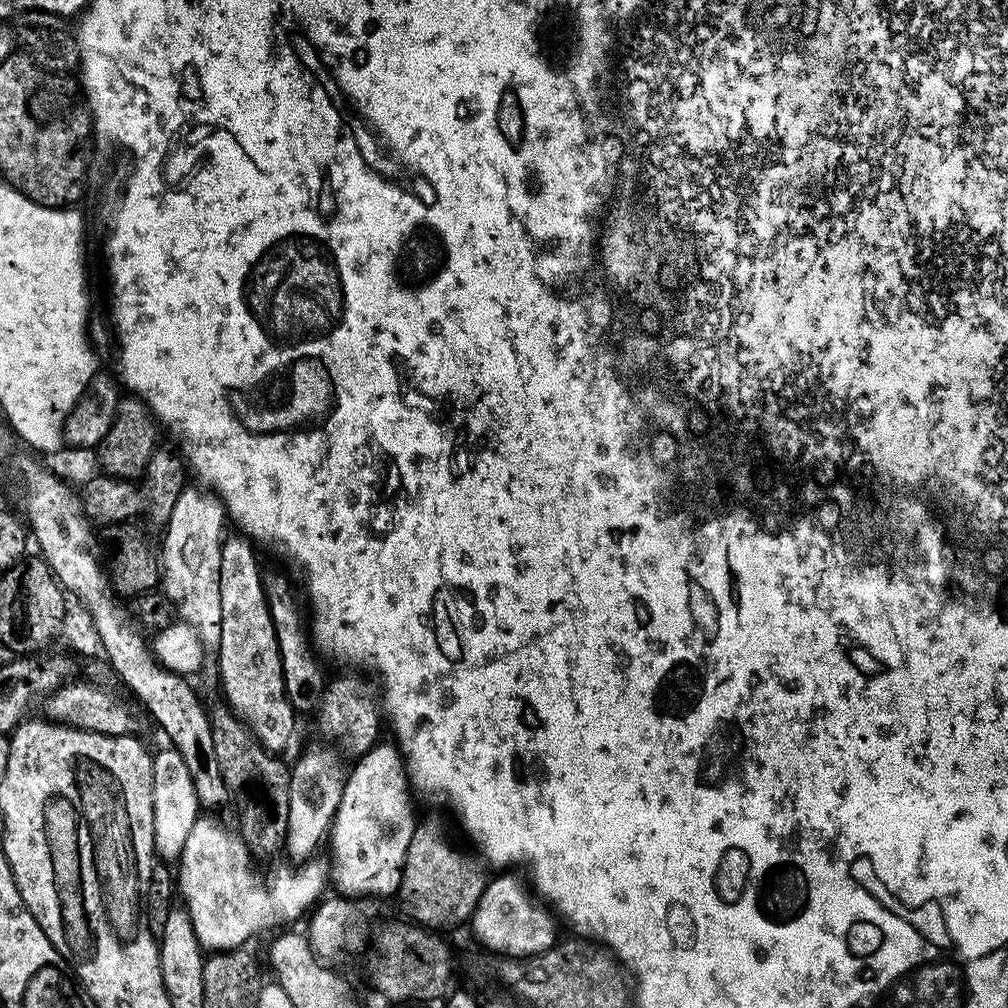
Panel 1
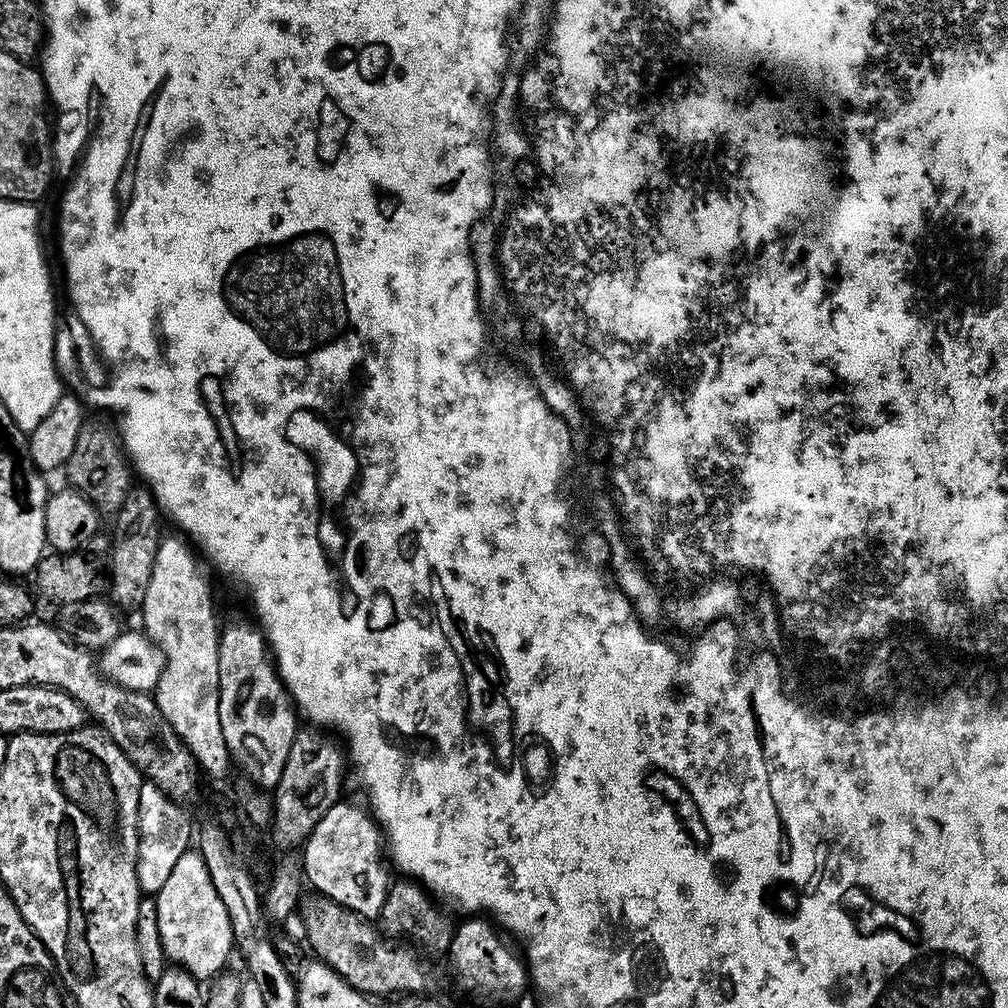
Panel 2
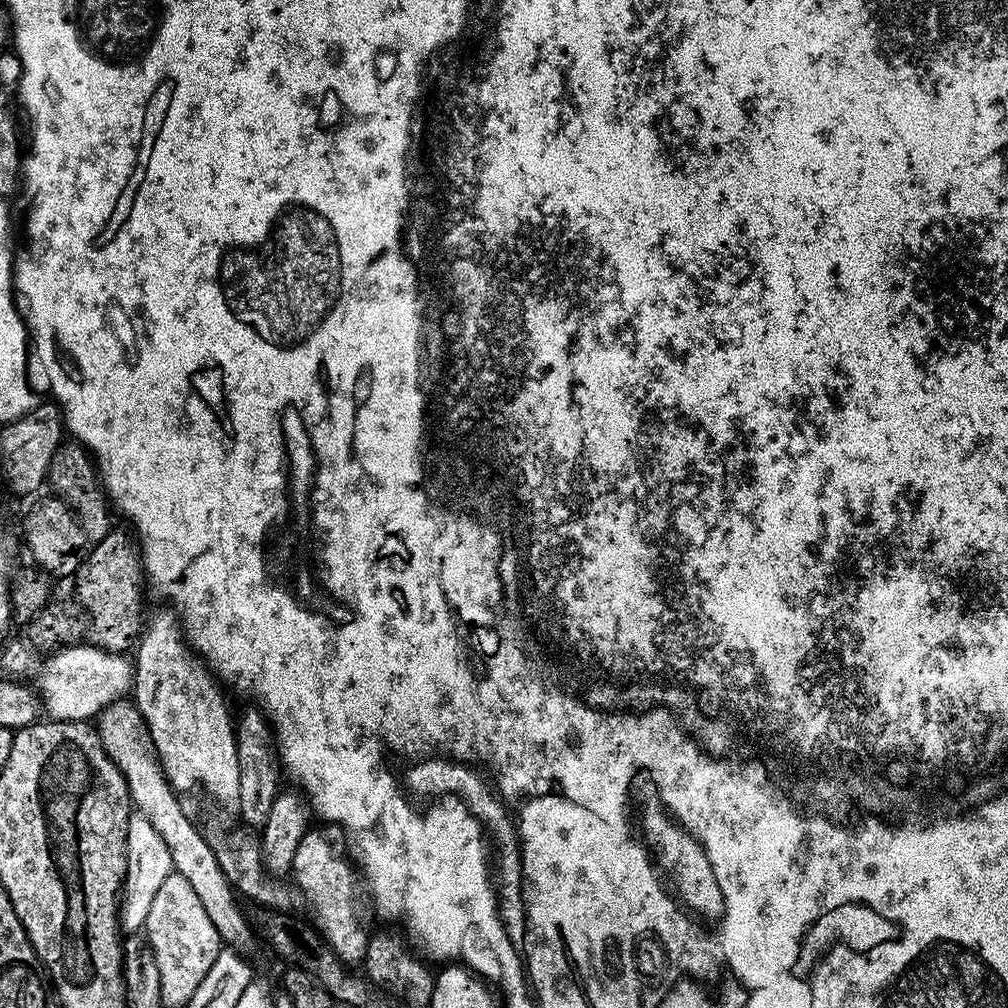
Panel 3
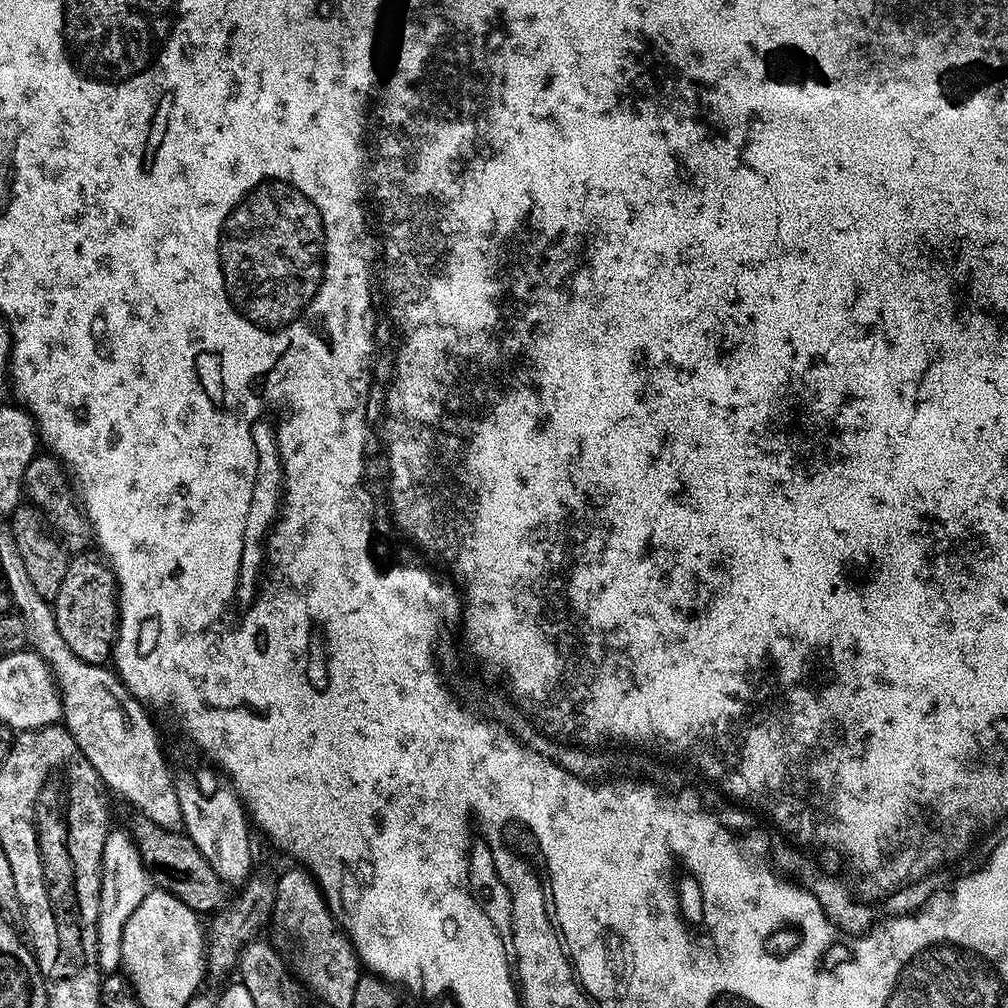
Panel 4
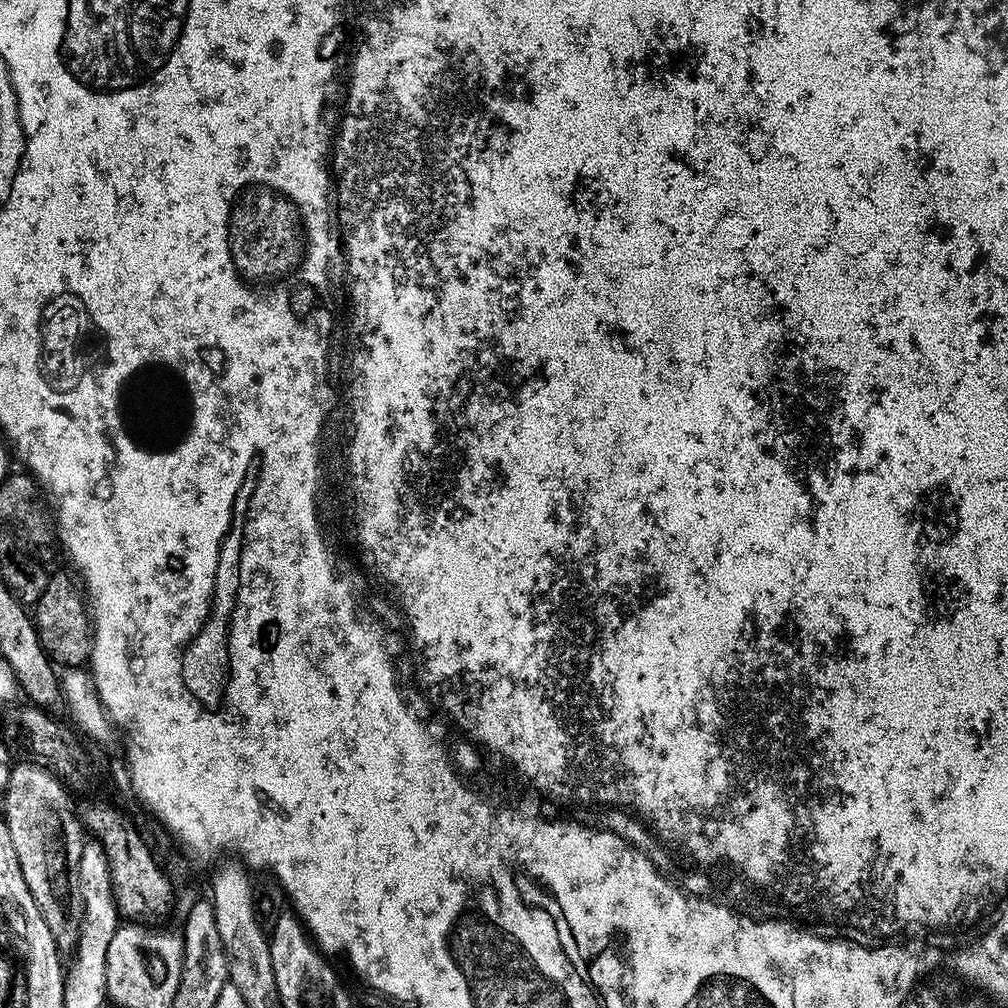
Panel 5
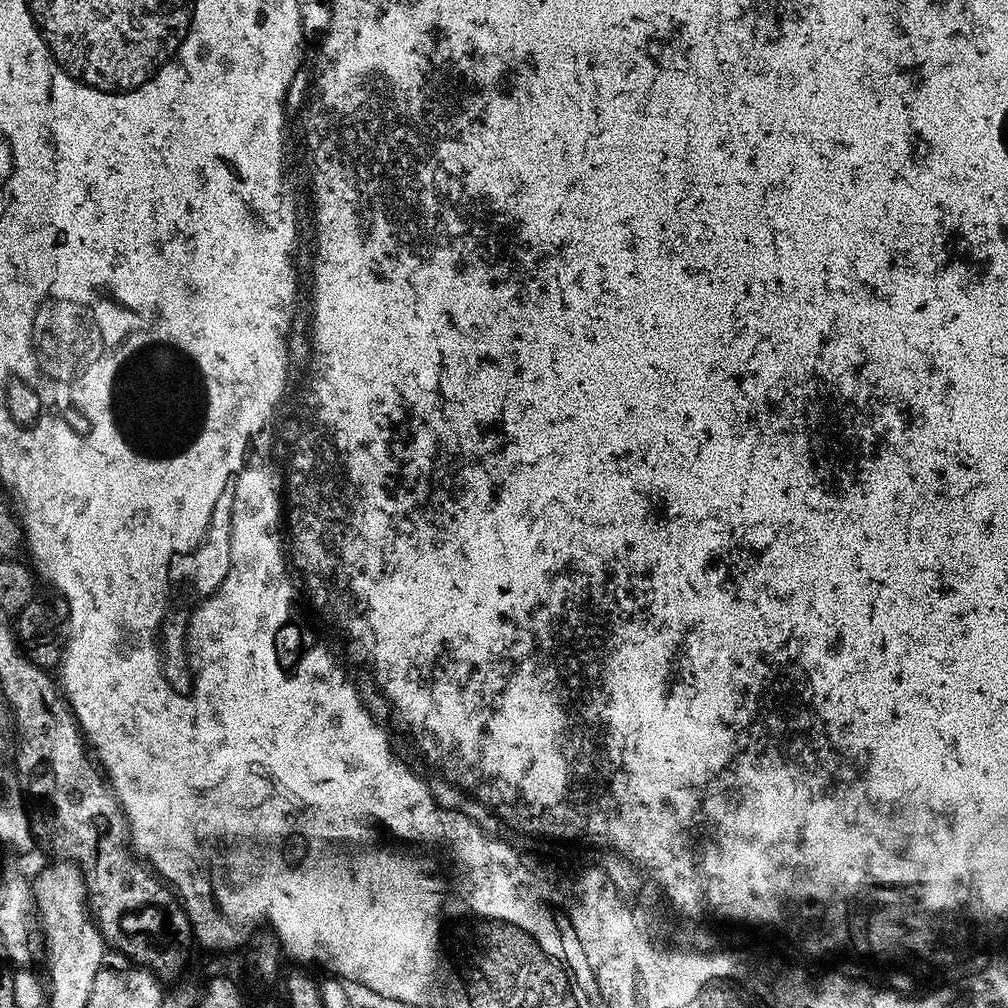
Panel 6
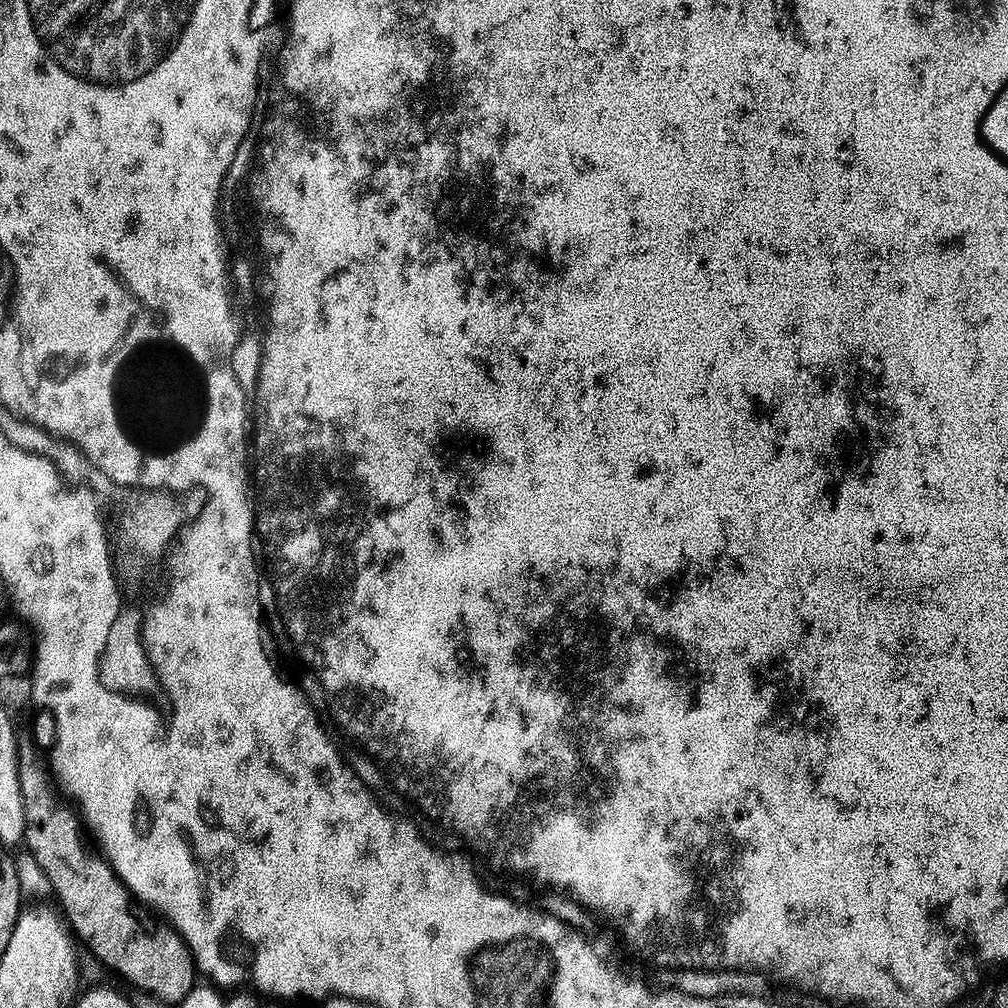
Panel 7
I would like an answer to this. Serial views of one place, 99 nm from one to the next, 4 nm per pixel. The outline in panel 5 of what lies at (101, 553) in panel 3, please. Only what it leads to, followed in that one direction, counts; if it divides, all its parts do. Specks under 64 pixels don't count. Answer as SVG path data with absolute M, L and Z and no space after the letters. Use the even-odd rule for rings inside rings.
M53 571L49 575L46 590L34 606L34 619L40 645L49 657L65 668L79 668L89 663L92 654L92 621L85 593L77 577L68 572Z

